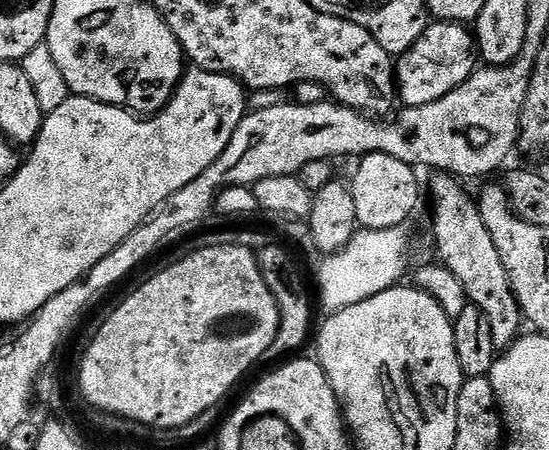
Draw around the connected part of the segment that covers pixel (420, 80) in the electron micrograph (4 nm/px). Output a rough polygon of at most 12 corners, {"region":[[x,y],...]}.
{"region":[[436,21],[395,62],[398,97],[422,107],[477,68],[463,24]]}

